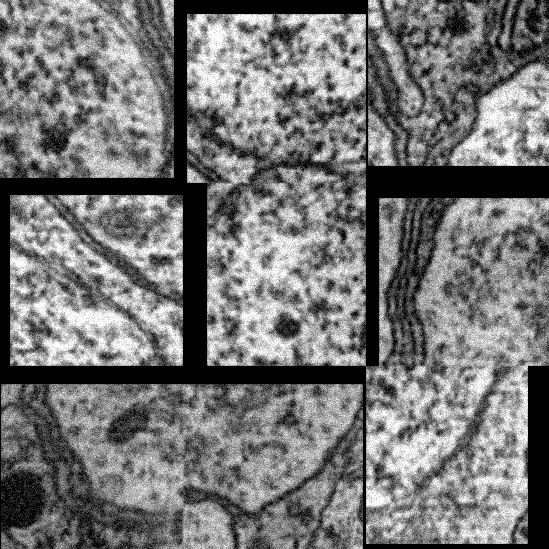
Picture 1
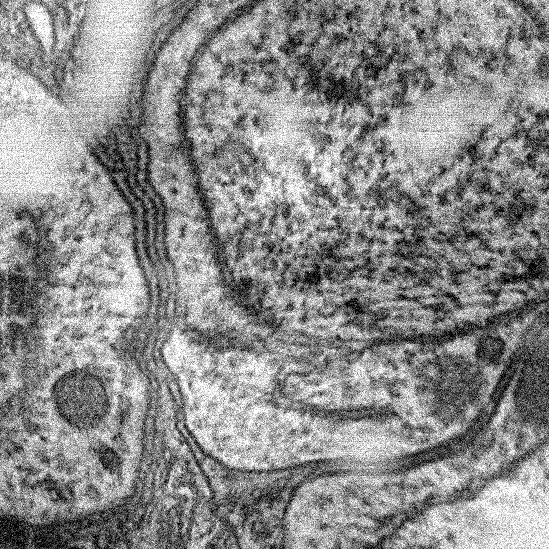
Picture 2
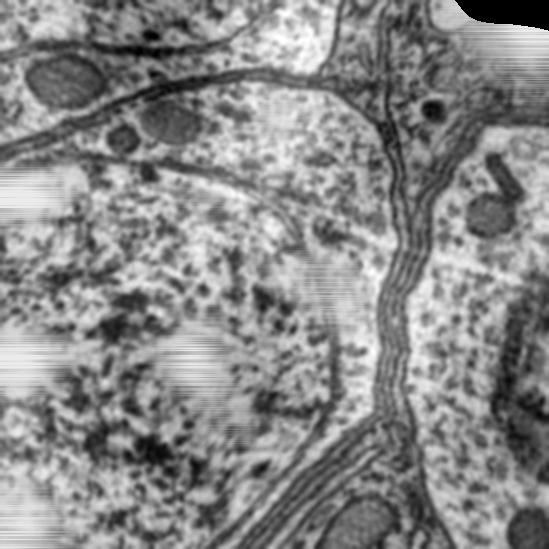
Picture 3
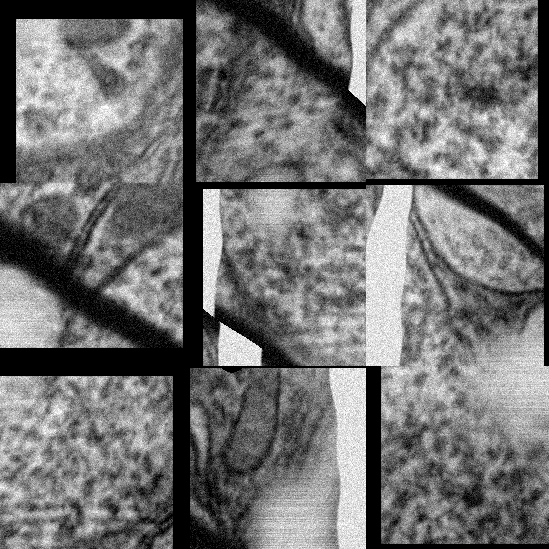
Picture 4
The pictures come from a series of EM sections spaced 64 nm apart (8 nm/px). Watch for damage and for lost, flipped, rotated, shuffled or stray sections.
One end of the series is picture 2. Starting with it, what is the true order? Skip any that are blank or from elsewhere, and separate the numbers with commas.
2, 4, 3, 1

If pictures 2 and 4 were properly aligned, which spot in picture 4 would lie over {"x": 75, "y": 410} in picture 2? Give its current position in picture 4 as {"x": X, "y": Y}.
{"x": 81, "y": 34}

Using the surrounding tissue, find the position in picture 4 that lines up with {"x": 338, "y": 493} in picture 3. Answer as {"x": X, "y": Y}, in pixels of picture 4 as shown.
{"x": 282, "y": 456}

